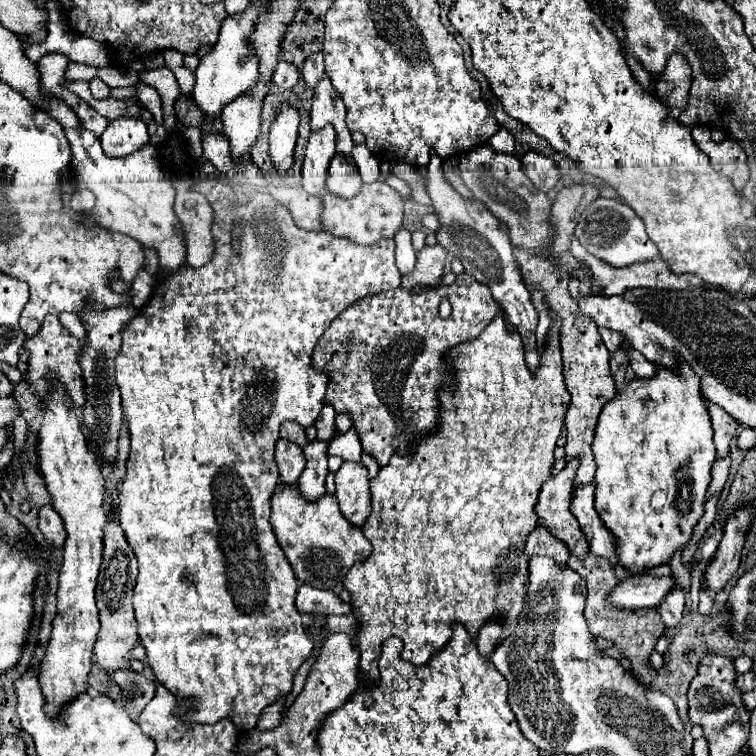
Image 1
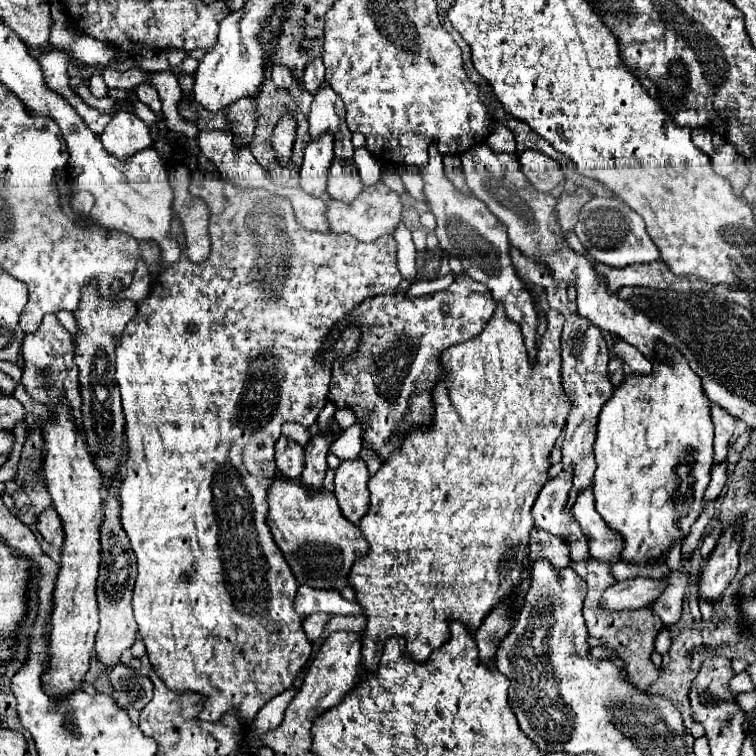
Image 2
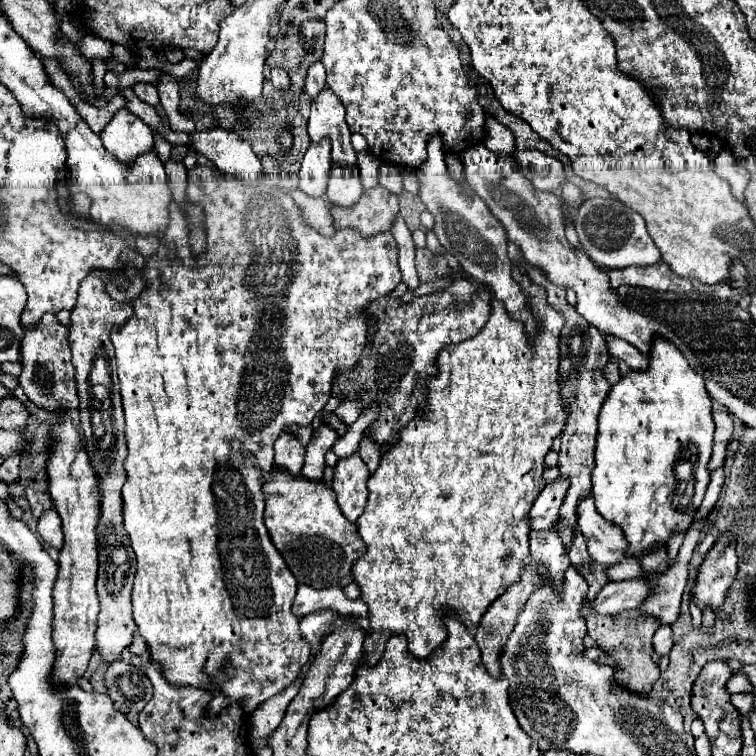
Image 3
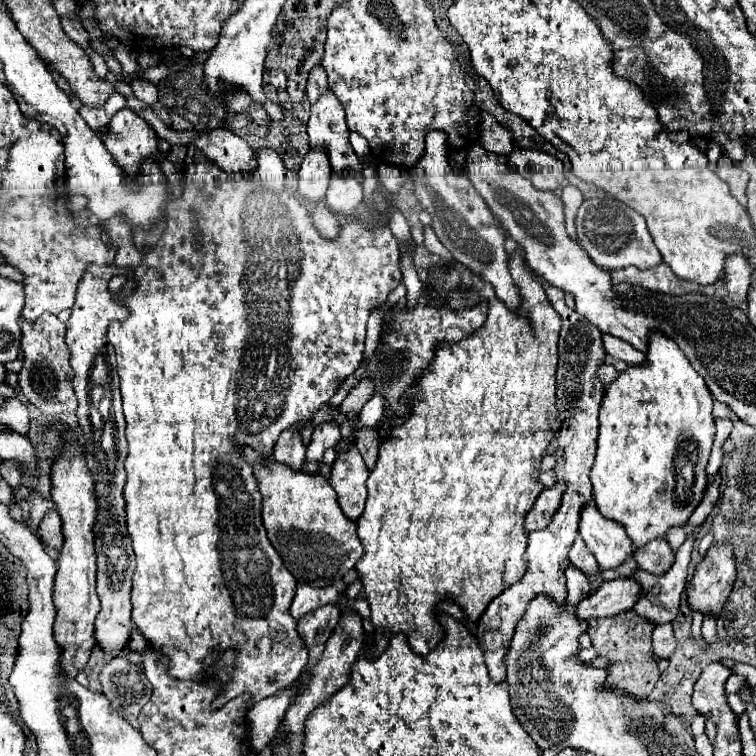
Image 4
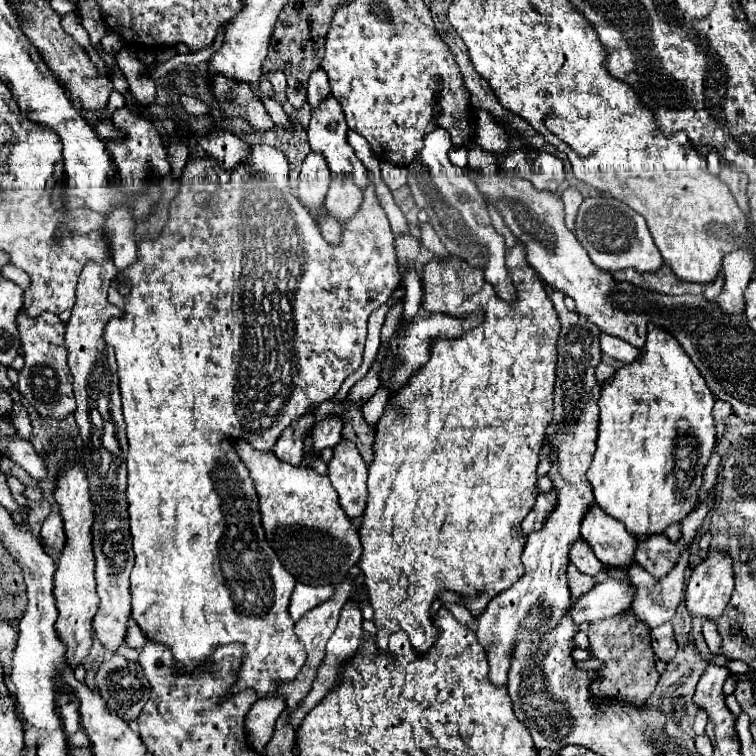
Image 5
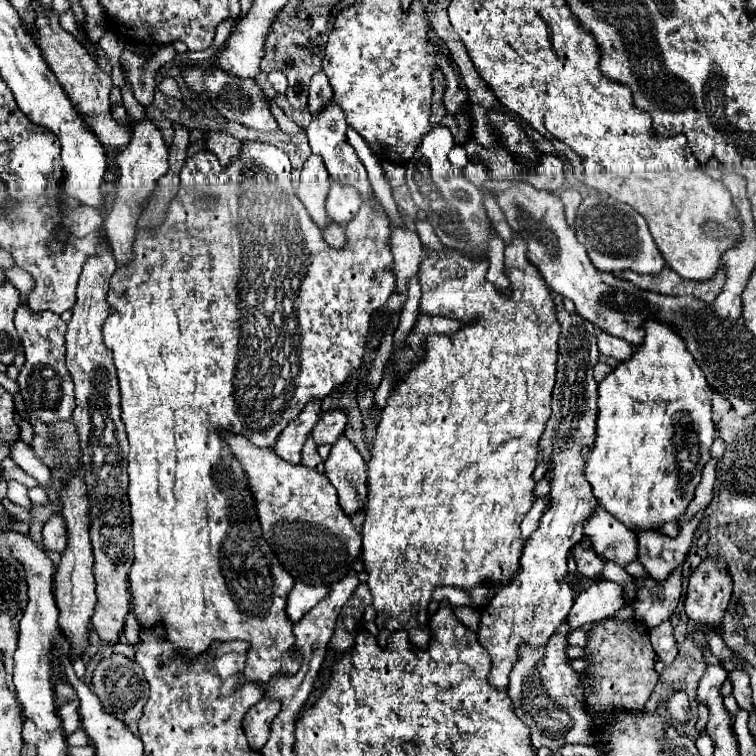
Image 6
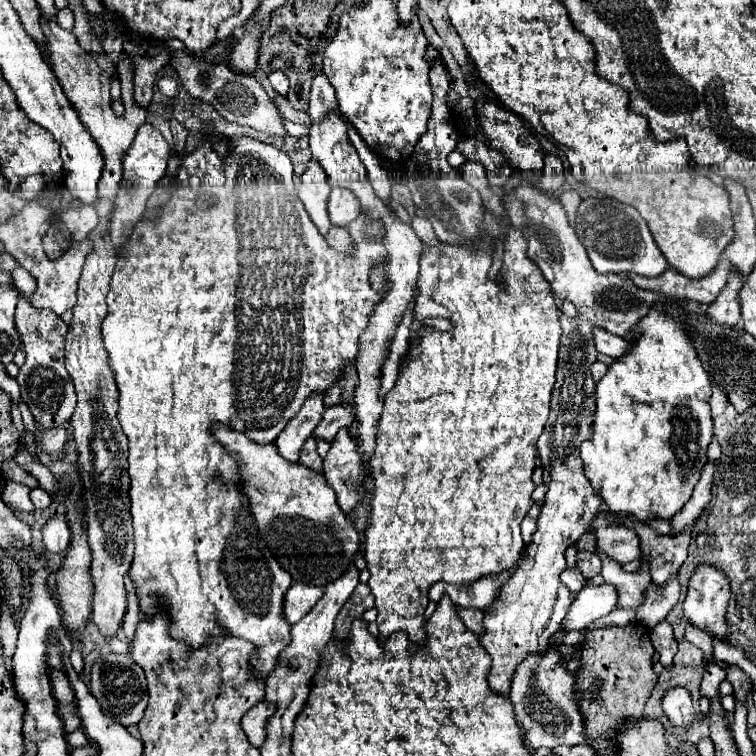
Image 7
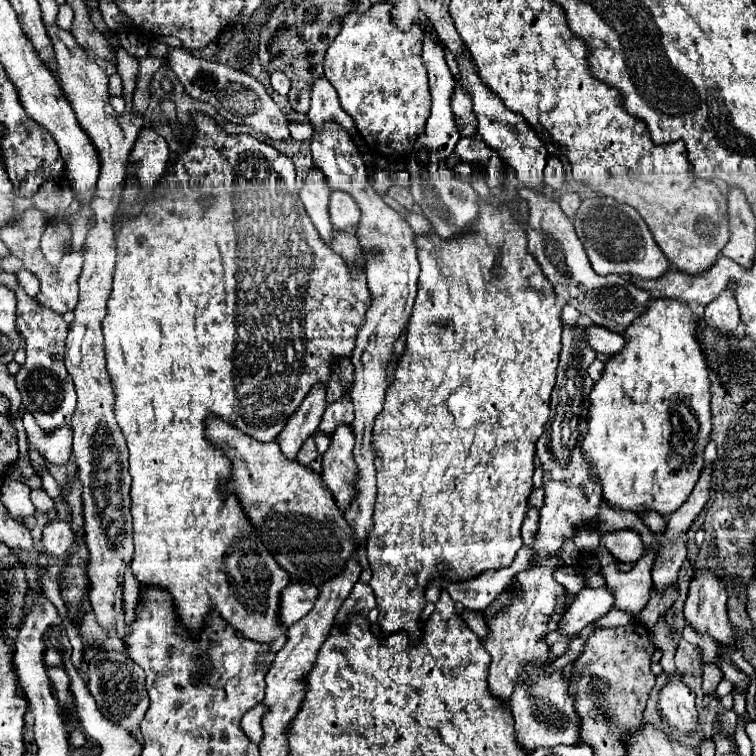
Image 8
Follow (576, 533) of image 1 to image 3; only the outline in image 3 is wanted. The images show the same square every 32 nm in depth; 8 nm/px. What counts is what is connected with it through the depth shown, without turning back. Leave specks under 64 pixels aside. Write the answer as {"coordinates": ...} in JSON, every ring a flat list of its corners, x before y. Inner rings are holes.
{"coordinates":[[558,478,540,492,530,510,528,524,532,530,548,530,552,528,552,524,556,524,556,516,560,514,560,504,564,500,566,490,568,490,568,480]]}

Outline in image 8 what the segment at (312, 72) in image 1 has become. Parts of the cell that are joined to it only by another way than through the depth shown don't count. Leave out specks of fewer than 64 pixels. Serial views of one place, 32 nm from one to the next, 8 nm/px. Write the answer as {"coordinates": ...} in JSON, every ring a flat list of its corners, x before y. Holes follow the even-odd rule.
{"coordinates":[[326,78,316,80,312,88,312,108,308,112,308,120,316,128,334,122,340,128,344,128,348,134,356,134,354,120,344,112,334,86]]}

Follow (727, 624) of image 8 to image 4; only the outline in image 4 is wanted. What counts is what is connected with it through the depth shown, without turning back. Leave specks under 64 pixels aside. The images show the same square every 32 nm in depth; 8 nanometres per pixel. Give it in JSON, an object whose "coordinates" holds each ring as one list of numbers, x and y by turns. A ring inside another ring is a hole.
{"coordinates":[[728,544,710,546,688,584,688,606,694,612,718,616,734,588,736,566]]}

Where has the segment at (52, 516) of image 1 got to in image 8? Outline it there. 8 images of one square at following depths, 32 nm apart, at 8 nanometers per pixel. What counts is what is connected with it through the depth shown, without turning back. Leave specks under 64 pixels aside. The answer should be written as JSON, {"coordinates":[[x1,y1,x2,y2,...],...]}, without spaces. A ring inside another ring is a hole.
{"coordinates":[[54,520,54,522,50,522,44,528,42,544,44,544,46,552,52,554,52,556,66,558,70,554,70,548,72,548,74,540,76,540,76,536,74,536,74,532,72,532,72,528,70,528,68,522]]}

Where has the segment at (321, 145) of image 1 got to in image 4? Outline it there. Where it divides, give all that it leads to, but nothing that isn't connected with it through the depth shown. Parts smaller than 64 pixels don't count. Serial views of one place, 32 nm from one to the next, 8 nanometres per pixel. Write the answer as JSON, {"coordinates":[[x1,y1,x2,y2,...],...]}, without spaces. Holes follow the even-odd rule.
{"coordinates":[[310,150,300,166,298,192,310,202,320,202,326,196,330,178,332,178,332,168,328,168,328,160,324,160,324,152]]}

